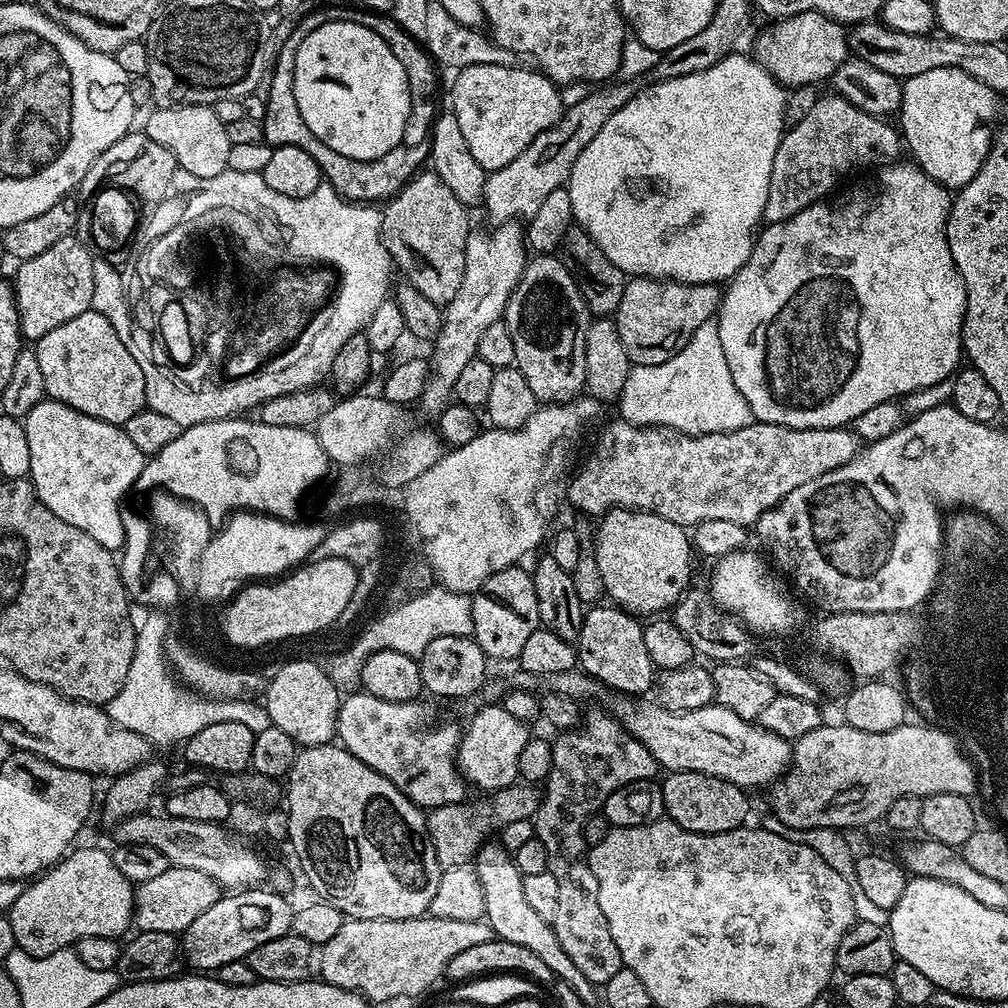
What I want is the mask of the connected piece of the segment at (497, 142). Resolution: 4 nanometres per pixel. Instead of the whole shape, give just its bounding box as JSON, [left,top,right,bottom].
[450,65,566,172]

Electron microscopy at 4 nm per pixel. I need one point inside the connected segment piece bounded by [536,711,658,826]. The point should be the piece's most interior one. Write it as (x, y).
(589, 762)

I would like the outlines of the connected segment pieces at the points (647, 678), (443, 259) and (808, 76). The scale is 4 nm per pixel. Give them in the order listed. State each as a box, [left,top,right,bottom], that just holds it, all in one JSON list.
[[574,606,654,698],[380,170,470,306],[754,12,850,89]]

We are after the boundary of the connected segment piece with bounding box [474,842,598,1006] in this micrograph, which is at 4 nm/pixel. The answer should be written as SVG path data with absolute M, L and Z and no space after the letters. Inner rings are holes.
M485 842L474 860L474 869L485 895L484 915L486 922L492 927L493 937L515 942L517 946L526 946L526 950L532 951L538 958L542 958L542 962L546 962L546 966L550 966L556 980L569 984L578 994L578 998L582 998L585 1006L592 1006L592 1003L598 1000L597 985L589 982L586 974L582 974L582 970L574 966L566 950L562 950L562 942L558 942L558 934L554 934L552 924L530 907L526 893L522 890L524 877L520 875L513 853L507 852L499 842Z

